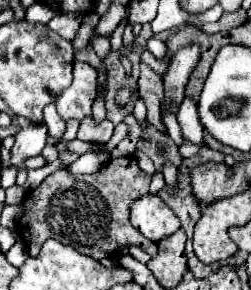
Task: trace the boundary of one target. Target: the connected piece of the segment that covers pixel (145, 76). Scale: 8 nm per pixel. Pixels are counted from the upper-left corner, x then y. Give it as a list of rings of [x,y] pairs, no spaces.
[[[140,62],[140,78],[138,78],[138,86],[140,86],[140,96],[148,108],[148,122],[155,126],[158,131],[168,135],[165,126],[160,120],[160,112],[162,112],[162,92],[164,88],[160,88],[162,84],[162,76],[158,76],[150,66],[146,66],[144,62]]]

